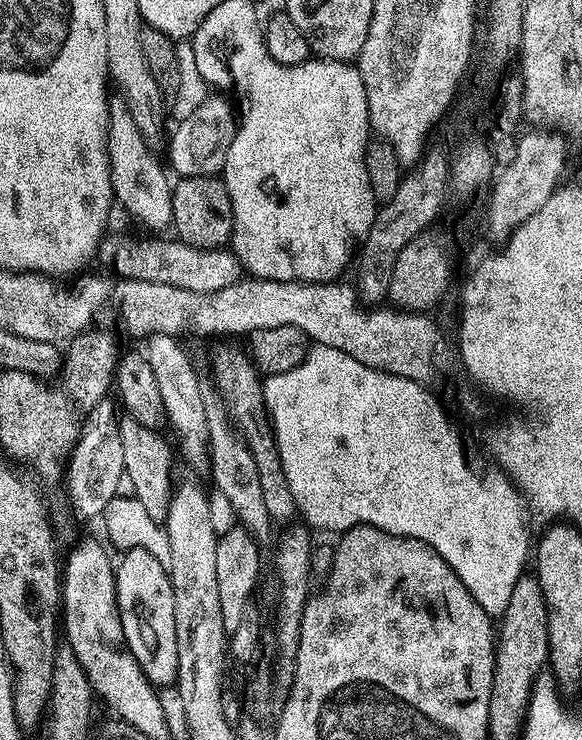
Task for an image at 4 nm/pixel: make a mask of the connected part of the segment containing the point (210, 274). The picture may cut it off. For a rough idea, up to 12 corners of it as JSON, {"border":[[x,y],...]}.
{"border":[[179,238],[103,241],[120,278],[196,293],[242,278],[235,252]]}

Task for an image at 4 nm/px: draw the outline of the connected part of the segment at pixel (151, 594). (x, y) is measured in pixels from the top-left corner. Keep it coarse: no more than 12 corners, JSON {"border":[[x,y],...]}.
{"border":[[130,548],[115,565],[124,642],[154,686],[177,683],[168,569]]}

